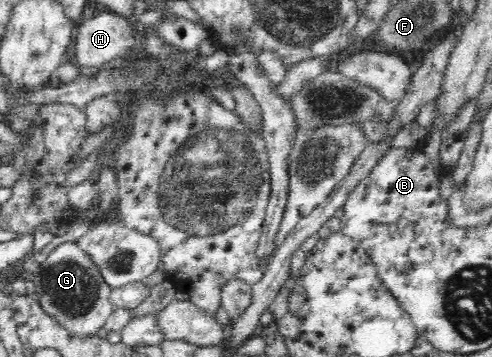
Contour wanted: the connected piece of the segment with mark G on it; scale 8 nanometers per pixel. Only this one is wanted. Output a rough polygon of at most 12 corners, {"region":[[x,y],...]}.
{"region":[[76,242],[36,266],[42,310],[96,336],[113,290]]}

